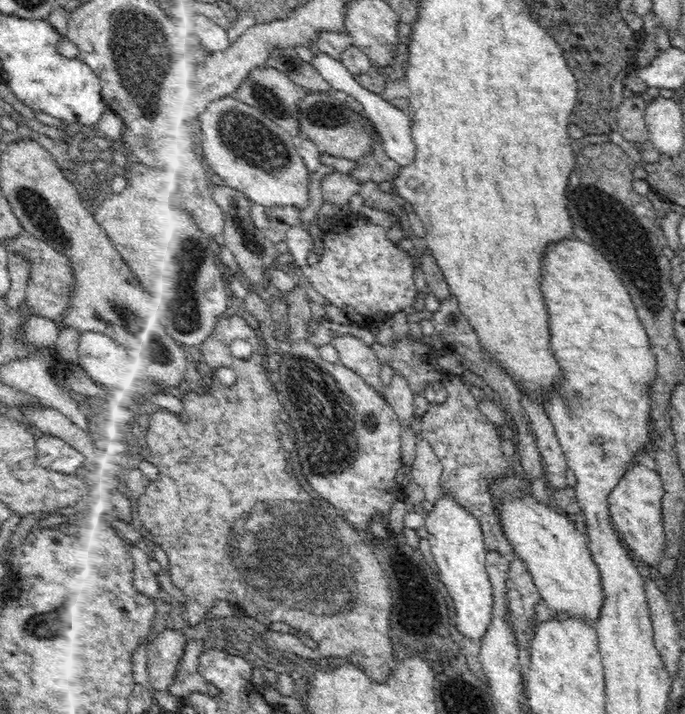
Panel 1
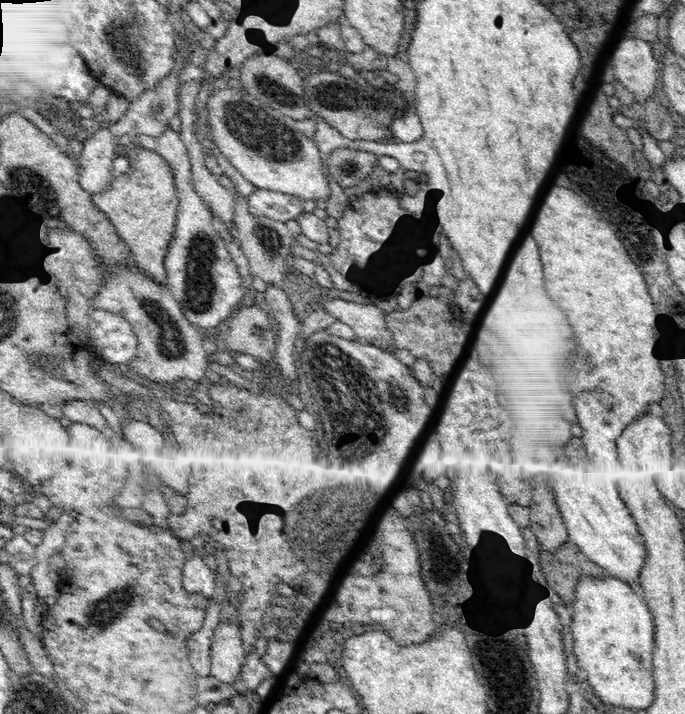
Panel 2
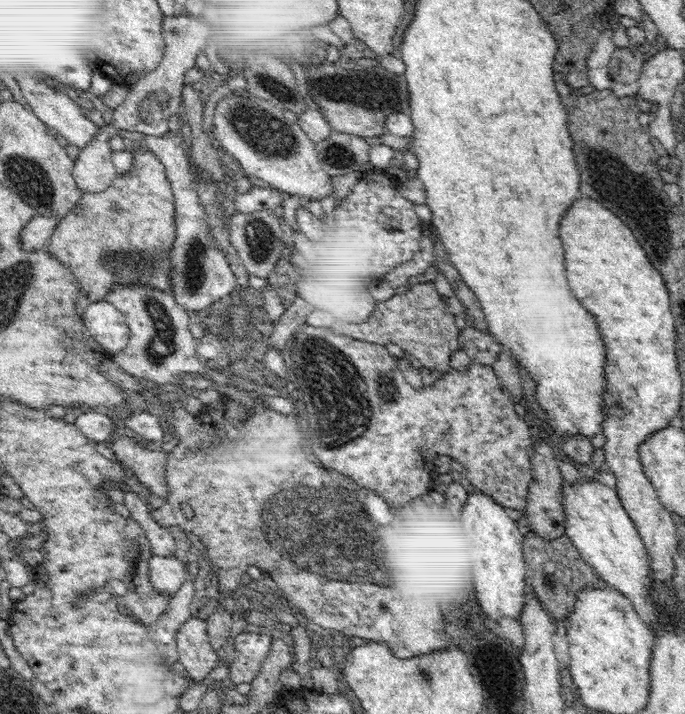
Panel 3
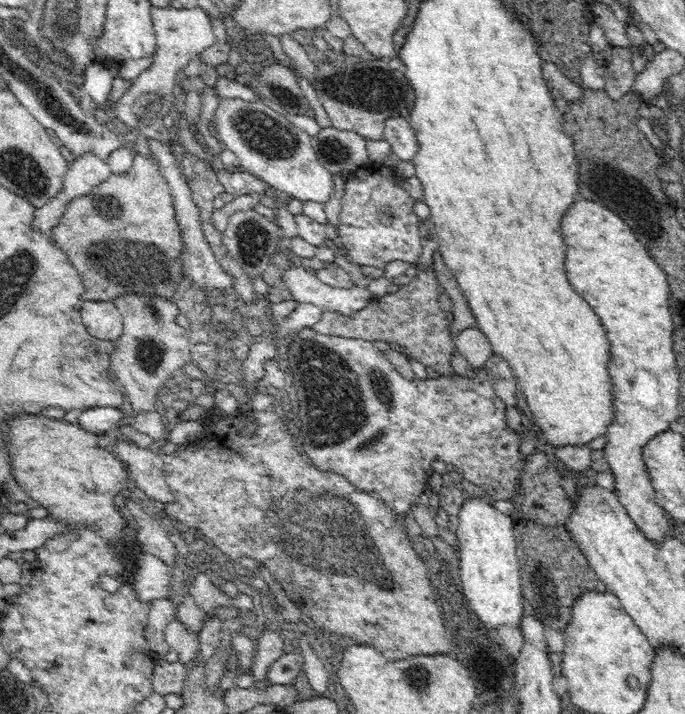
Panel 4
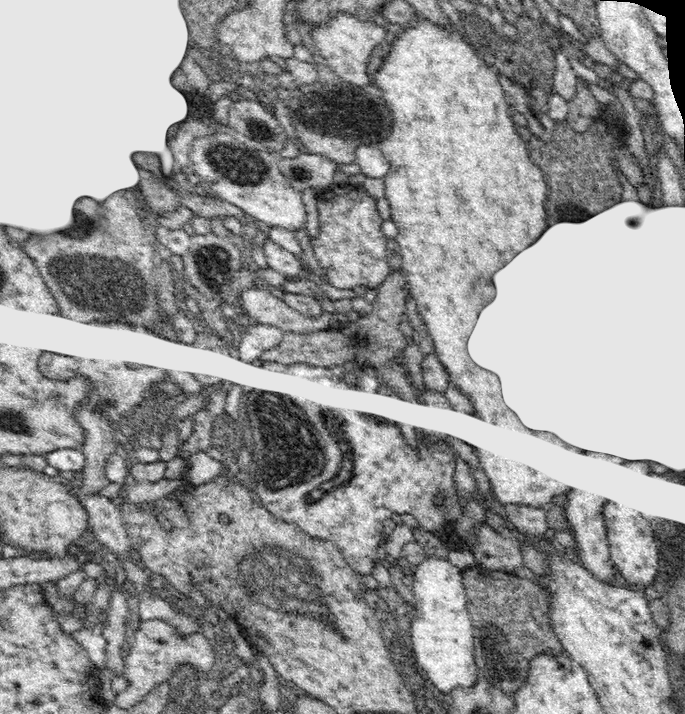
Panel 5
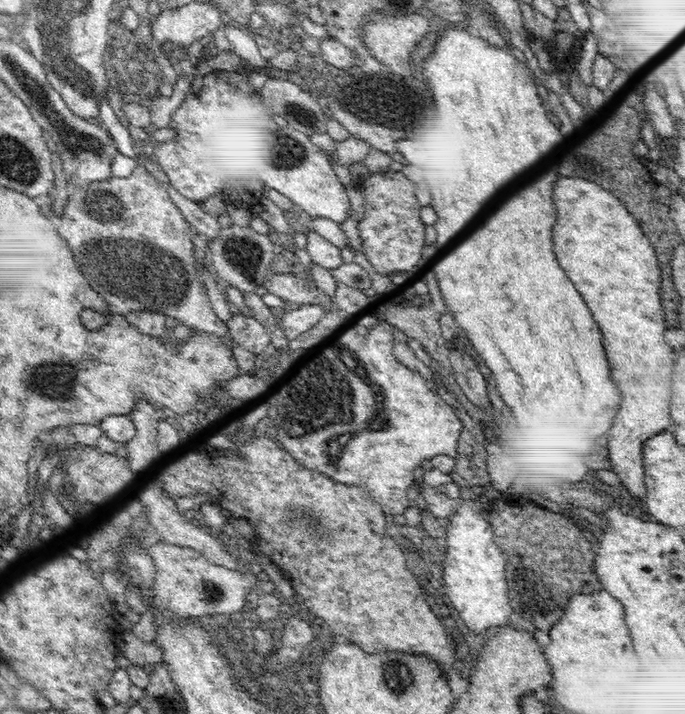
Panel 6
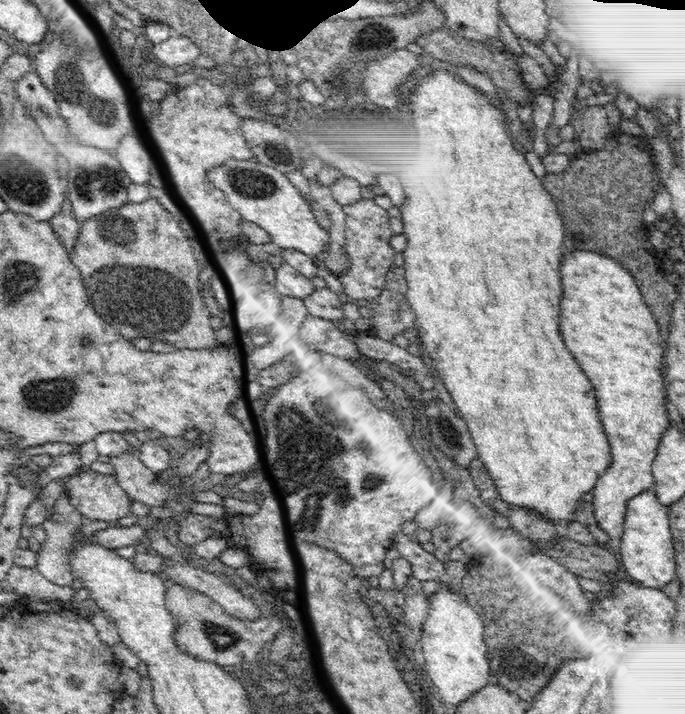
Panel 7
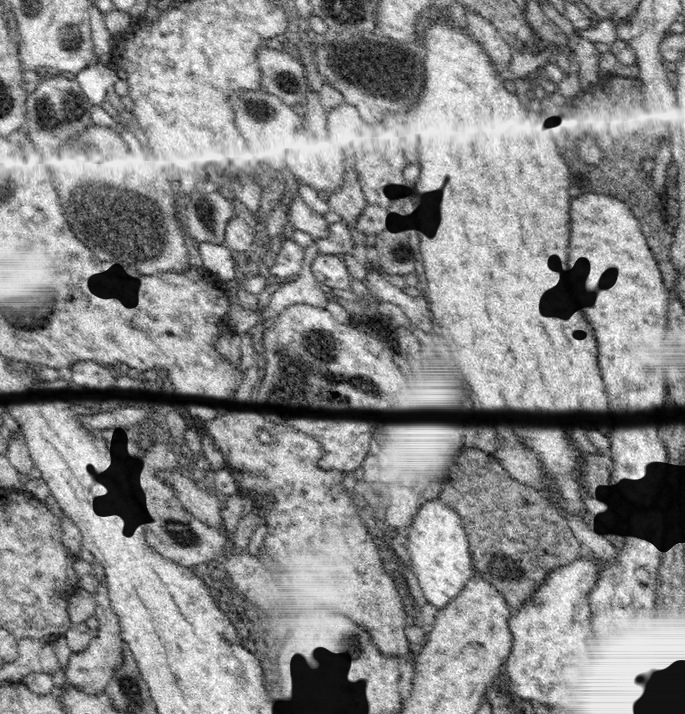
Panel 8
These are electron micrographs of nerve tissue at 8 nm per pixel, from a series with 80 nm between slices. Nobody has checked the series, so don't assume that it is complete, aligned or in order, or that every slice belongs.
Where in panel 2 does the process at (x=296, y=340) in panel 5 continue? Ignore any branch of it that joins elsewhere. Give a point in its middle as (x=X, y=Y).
(x=430, y=330)

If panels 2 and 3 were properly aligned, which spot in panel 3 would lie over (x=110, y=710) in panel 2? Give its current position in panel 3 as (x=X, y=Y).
(x=85, y=702)

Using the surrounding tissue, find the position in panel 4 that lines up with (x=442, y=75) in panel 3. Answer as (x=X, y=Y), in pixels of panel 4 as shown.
(x=442, y=75)

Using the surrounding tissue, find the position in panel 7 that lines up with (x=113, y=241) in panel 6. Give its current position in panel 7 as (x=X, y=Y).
(x=124, y=270)

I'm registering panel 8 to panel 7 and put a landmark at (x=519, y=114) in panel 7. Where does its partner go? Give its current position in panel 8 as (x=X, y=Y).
(x=519, y=52)

